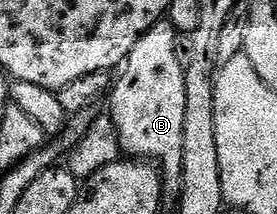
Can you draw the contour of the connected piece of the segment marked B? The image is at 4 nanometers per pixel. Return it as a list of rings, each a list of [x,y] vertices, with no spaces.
[[[170,21],[154,23],[154,25],[140,37],[135,48],[129,53],[126,63],[122,64],[121,70],[118,72],[118,74],[120,73],[119,79],[117,75],[109,92],[109,100],[111,99],[109,114],[113,125],[117,125],[117,133],[121,137],[123,155],[135,161],[150,161],[156,164],[163,176],[164,192],[166,192],[168,196],[172,195],[172,197],[178,196],[183,190],[183,154],[185,153],[185,77],[187,76],[187,72],[181,65],[181,61],[177,61],[178,36],[179,32],[175,30],[175,26]]]

